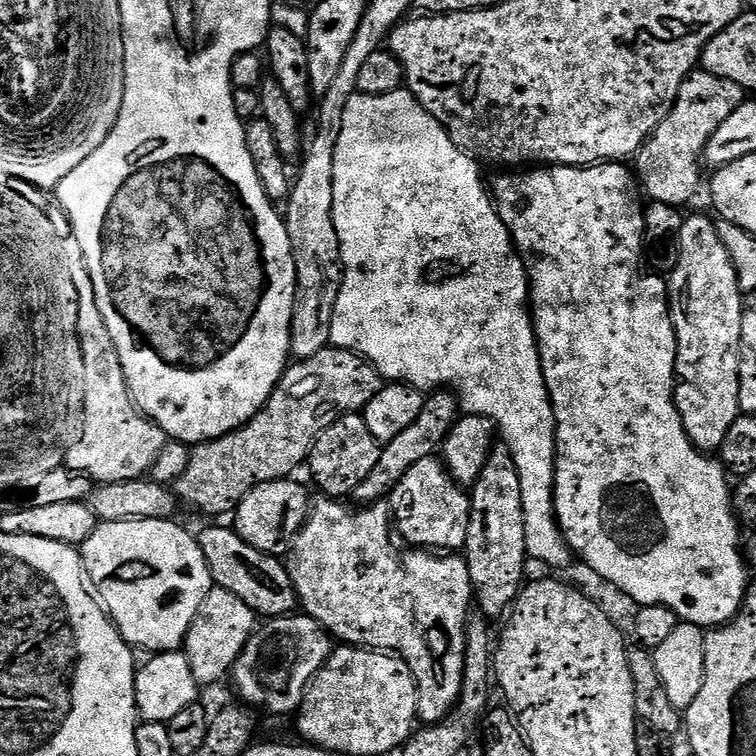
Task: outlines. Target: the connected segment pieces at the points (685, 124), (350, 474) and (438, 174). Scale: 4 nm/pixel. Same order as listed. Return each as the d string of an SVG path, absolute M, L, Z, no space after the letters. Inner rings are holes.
M693 70L682 82L678 90L678 98L672 103L670 114L666 114L666 118L651 132L648 141L634 157L634 163L636 163L634 172L638 177L638 184L643 195L649 201L658 204L685 206L684 204L690 203L700 188L702 157L711 135L718 130L726 118L729 118L730 114L734 113L734 110L738 110L740 104L743 104L745 100L746 93L742 86L734 82L726 82L726 78L714 78L714 74L703 70Z
M353 414L336 420L316 440L312 447L312 455L306 461L306 468L312 471L316 484L323 495L328 498L351 497L355 493L358 482L374 470L380 457L381 443L370 434L363 415Z
M407 90L391 92L390 94L378 94L377 96L354 95L350 102L346 102L346 114L342 117L342 134L338 134L338 150L334 150L334 230L338 230L338 242L340 243L340 262L342 265L342 279L340 281L340 293L338 302L334 302L334 318L330 322L330 344L333 348L341 348L347 352L356 352L369 360L378 369L381 377L388 382L403 382L412 385L413 388L421 390L440 390L445 386L454 389L454 395L460 402L461 413L465 416L485 416L490 418L496 425L503 443L507 444L512 450L512 457L518 466L518 474L522 482L522 514L526 518L526 550L528 551L529 561L537 560L540 564L545 564L548 568L567 569L573 563L574 553L568 547L564 535L560 533L560 523L556 521L556 415L552 409L552 399L546 386L546 378L542 374L542 362L540 361L540 348L536 344L536 331L532 329L532 314L530 311L530 285L528 283L528 270L524 266L524 260L520 253L516 251L516 243L512 240L512 235L507 226L502 222L502 218L496 209L496 201L490 191L489 185L484 184L480 177L480 168L477 161L459 144L455 144L450 138L450 134L443 128L436 119L419 102L416 97Z

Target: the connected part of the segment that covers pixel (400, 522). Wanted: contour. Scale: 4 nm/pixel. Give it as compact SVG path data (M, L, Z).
M436 456L422 458L422 462L406 470L406 478L390 497L394 528L424 550L460 550L466 542L466 530L470 526L470 496L452 479L443 459Z

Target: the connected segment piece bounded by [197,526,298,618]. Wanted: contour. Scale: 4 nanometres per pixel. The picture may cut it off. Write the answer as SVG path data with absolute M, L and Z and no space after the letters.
M232 526L206 528L199 532L197 540L211 572L213 585L222 590L230 590L230 594L238 594L238 598L242 598L242 602L246 602L246 606L250 606L257 617L275 618L297 611L296 591L281 557L254 550L254 546L240 537Z

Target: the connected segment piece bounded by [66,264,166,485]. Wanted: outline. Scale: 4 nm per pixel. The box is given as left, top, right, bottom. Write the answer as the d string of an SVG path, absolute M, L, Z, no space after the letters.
M76 264L74 286L78 289L78 316L74 327L78 330L82 363L86 366L86 419L82 438L70 450L66 468L69 472L88 477L97 485L147 477L158 454L162 454L162 446L166 442L164 431L148 419L132 399L114 338L110 338L102 310L98 310L94 282L90 282L85 264Z

